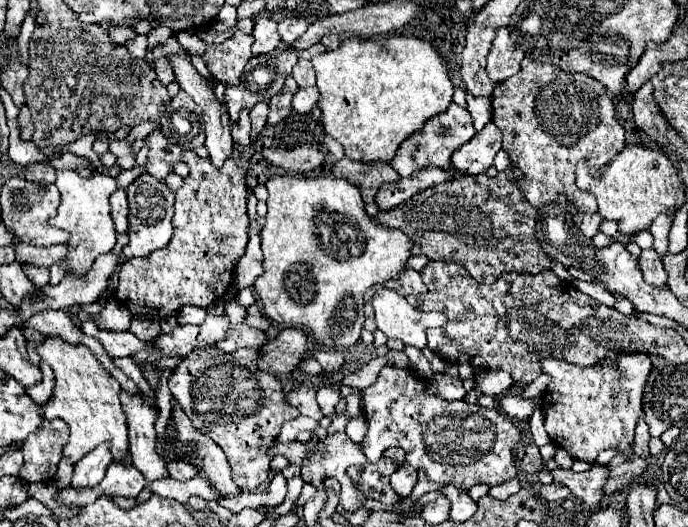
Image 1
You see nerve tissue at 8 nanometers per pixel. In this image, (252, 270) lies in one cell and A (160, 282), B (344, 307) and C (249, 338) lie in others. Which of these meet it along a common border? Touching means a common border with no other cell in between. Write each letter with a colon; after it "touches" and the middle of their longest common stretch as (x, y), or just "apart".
A: touches (247, 233)
B: touches (262, 259)
C: apart

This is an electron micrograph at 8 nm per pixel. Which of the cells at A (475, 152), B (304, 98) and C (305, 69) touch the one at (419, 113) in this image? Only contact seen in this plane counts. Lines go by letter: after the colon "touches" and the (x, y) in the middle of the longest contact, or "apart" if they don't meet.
A: apart
B: touches (319, 94)
C: touches (314, 67)

